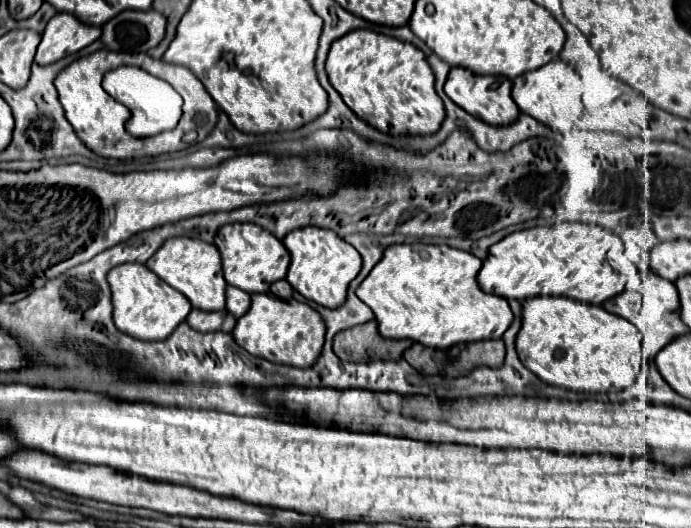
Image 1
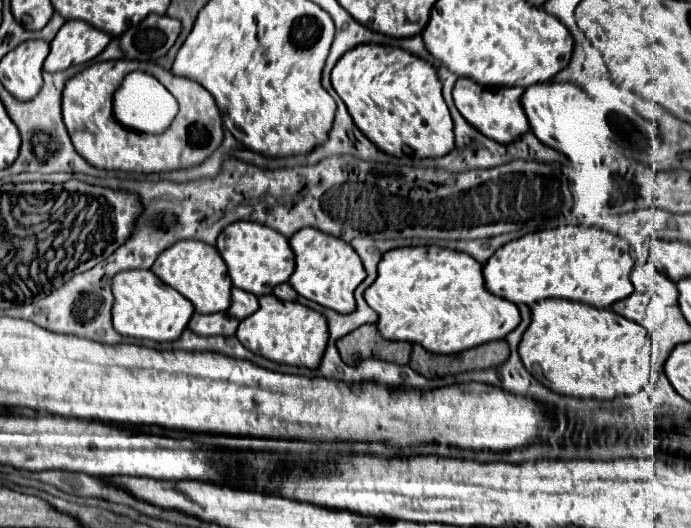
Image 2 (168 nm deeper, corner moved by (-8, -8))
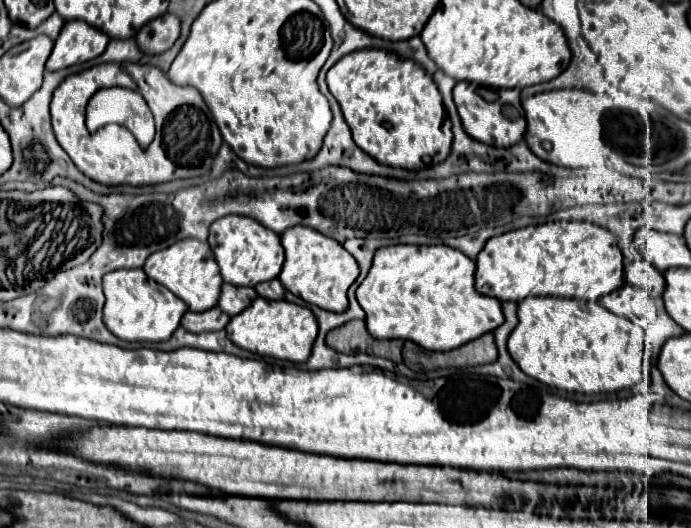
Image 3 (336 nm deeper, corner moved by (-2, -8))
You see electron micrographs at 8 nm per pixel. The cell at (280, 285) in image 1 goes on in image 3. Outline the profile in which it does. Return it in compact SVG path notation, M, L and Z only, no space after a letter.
M270 280L270 282L262 282L262 284L258 284L256 286L256 292L258 294L262 294L264 298L270 298L270 300L280 300L280 298L284 298L284 286L280 284L280 280Z

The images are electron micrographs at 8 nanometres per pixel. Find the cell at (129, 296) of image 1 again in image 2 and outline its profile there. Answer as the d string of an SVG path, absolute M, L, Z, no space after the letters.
M124 270L116 274L112 278L112 294L112 322L122 336L154 342L172 342L178 340L194 314L194 306L178 290L160 282L152 270Z

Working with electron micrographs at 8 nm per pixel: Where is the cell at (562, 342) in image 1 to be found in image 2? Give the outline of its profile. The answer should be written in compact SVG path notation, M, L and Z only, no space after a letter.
M540 300L532 306L532 322L520 342L520 358L526 370L552 392L574 398L612 400L616 396L634 394L642 390L650 374L650 336L648 330L636 322L618 316L612 310L598 310L580 302L568 300Z

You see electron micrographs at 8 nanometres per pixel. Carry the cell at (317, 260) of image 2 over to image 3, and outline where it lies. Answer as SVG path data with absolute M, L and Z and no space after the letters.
M294 226L282 232L282 246L286 250L284 268L278 276L282 286L294 296L300 296L302 300L324 310L344 312L348 308L346 292L358 278L358 264L350 252L346 252L342 244L334 242L334 238L318 234L318 230L306 226Z

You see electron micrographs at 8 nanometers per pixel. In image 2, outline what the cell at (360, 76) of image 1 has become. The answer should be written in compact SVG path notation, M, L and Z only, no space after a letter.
M360 44L360 48L352 48L352 52L346 52L334 66L332 70L332 86L334 90L338 92L338 96L344 100L350 116L354 118L354 124L386 154L392 154L392 156L410 156L410 158L438 158L438 156L444 156L448 154L452 148L454 148L454 134L452 134L452 118L450 118L450 112L448 112L448 106L442 98L442 84L436 76L436 70L432 68L432 64L428 64L426 60L418 58L416 54L410 54L402 48L396 48L396 46L382 46L382 44Z

